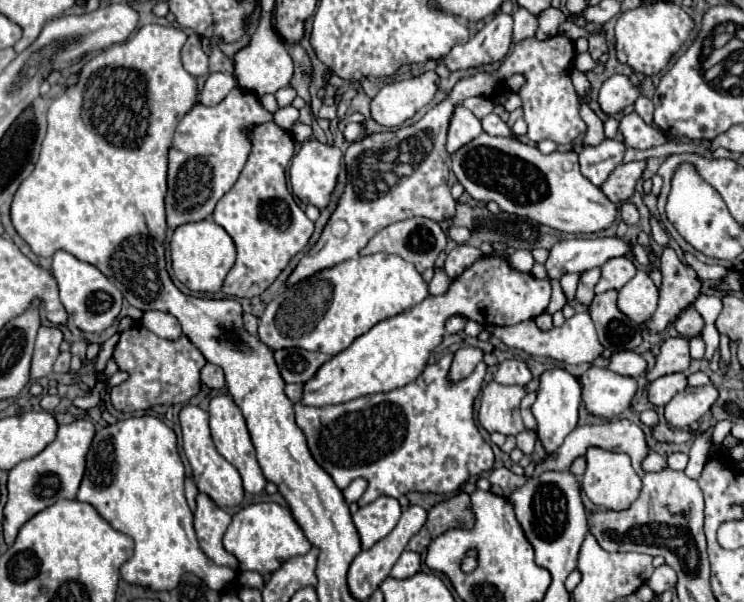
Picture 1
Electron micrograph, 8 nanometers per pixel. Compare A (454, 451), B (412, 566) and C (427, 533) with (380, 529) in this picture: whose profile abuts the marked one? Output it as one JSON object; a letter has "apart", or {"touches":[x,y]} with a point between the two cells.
{"A":{"touches":[377,498]},"B":"apart","C":"apart"}

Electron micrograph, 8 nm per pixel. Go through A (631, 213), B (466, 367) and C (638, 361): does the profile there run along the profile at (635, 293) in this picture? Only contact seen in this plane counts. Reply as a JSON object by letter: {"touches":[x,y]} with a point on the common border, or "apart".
{"A":"apart","B":"apart","C":"apart"}

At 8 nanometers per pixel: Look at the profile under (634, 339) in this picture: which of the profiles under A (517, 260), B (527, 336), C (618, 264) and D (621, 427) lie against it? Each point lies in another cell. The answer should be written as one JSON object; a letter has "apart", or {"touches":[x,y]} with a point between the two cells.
{"A":"apart","B":{"touches":[595,330]},"C":{"touches":[606,290]},"D":"apart"}

